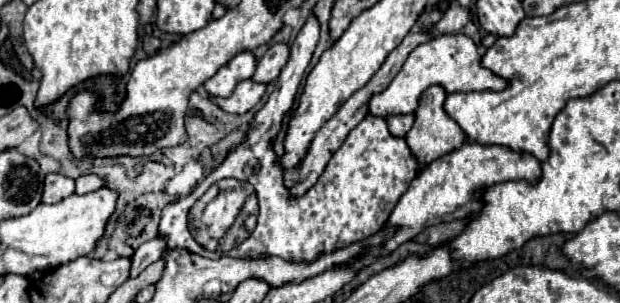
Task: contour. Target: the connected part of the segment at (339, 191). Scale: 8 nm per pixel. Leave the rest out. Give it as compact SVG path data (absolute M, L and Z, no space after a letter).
M311 16L295 38L289 62L279 74L273 94L253 118L255 124L251 126L247 140L239 144L233 152L229 152L223 164L217 166L203 182L199 182L189 196L179 198L177 202L165 206L165 212L161 214L159 234L165 234L169 248L187 248L189 252L195 252L199 256L207 256L207 258L211 256L209 250L205 250L193 240L187 228L187 214L189 208L195 204L195 200L201 198L203 192L211 184L219 182L223 176L241 178L253 184L259 198L259 210L261 210L255 230L245 242L241 242L229 252L231 258L261 260L261 258L279 256L287 262L313 262L321 254L331 254L335 250L361 242L365 240L365 236L369 236L369 232L373 232L373 228L381 228L381 220L385 220L385 212L389 212L389 208L397 204L397 196L405 192L405 188L409 186L409 182L419 170L419 164L411 156L405 140L389 136L383 118L365 116L349 132L341 148L331 156L325 172L319 176L317 183L303 196L293 196L289 192L289 188L283 184L283 172L275 164L275 152L271 140L277 136L285 112L291 110L293 98L297 94L305 68L311 62L311 54L317 46L317 40L319 40L319 24L315 16Z

